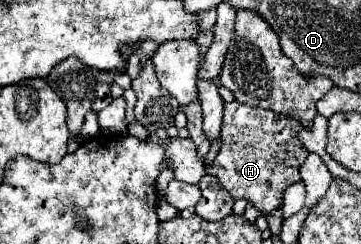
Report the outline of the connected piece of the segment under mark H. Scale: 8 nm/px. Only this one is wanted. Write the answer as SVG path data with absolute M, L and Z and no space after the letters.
M236 100L228 102L222 122L222 147L215 158L215 162L221 163L208 166L208 174L216 176L232 198L244 198L260 208L262 214L268 214L282 204L284 190L300 180L298 170L310 154L298 140L300 128L302 126L298 126L296 120L272 110L252 108Z

